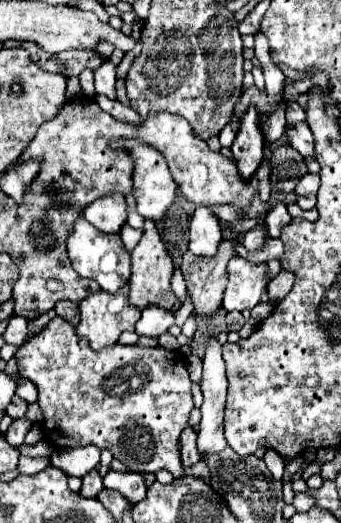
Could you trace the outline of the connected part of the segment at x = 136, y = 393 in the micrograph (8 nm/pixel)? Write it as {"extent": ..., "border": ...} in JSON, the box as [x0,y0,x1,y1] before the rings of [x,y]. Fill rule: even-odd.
{"extent":[18,316,194,478],"border":[[[56,316],[48,326],[28,340],[18,352],[18,372],[38,388],[38,404],[44,414],[44,436],[56,448],[84,448],[88,444],[100,450],[110,450],[128,470],[138,474],[156,472],[160,468],[172,472],[174,478],[184,478],[184,466],[180,460],[180,432],[188,424],[188,416],[194,408],[192,382],[180,352],[170,352],[162,346],[122,346],[112,344],[102,350],[92,350],[90,342],[76,334],[76,328]]]}

